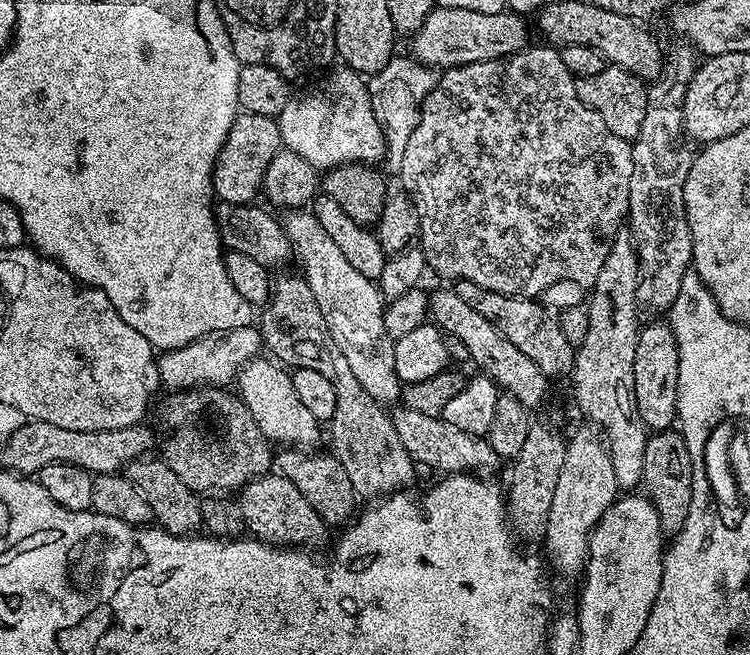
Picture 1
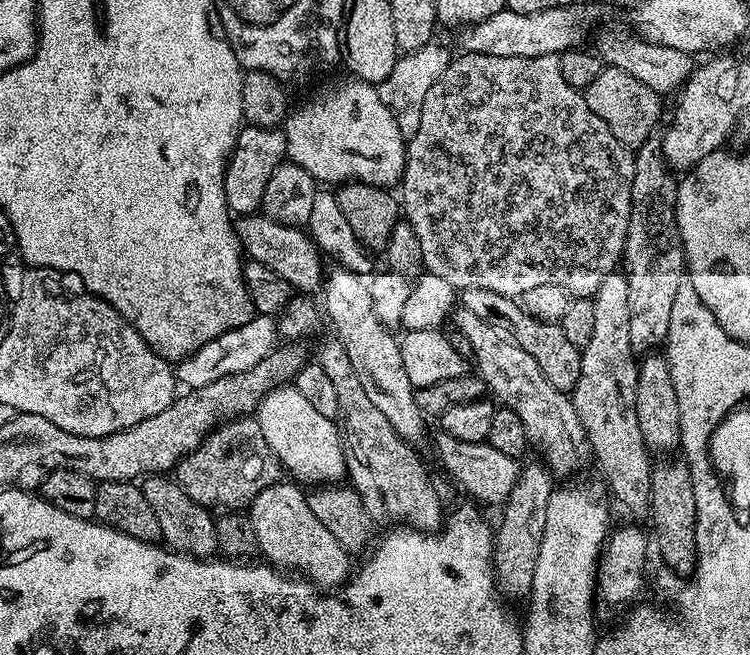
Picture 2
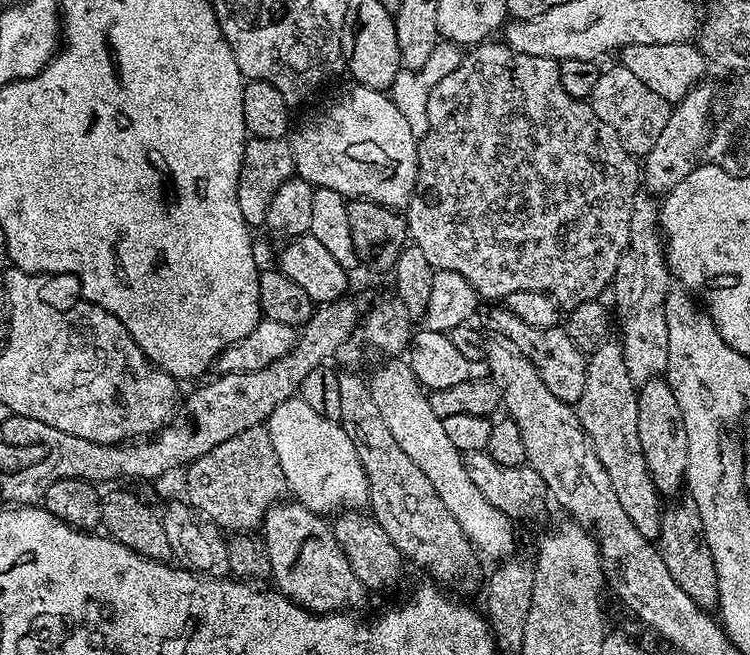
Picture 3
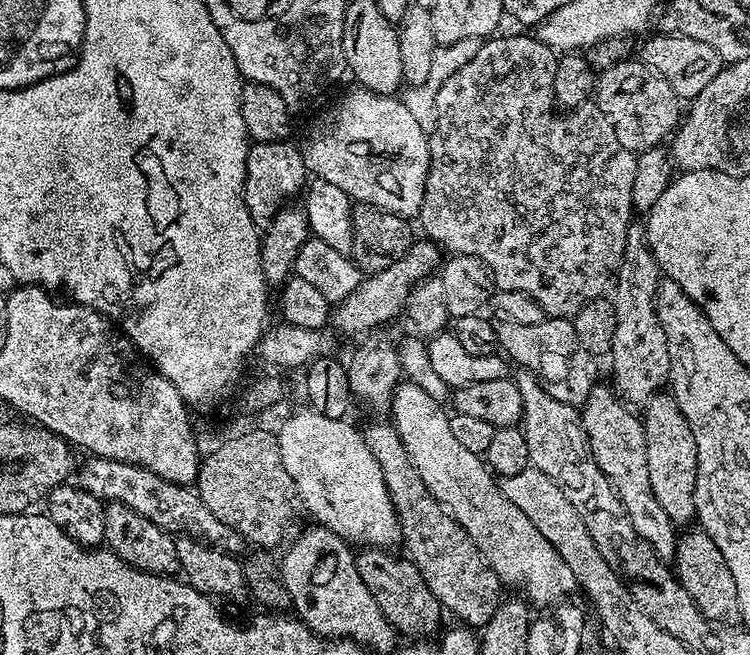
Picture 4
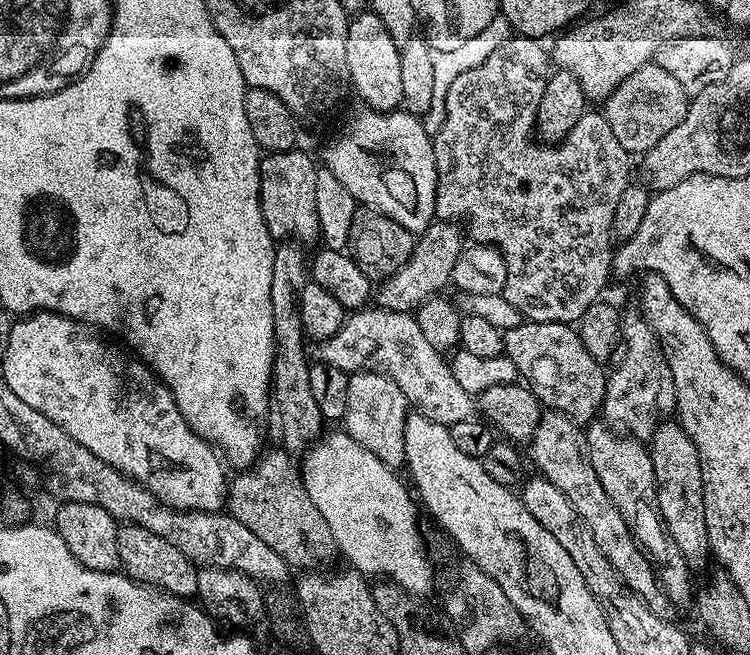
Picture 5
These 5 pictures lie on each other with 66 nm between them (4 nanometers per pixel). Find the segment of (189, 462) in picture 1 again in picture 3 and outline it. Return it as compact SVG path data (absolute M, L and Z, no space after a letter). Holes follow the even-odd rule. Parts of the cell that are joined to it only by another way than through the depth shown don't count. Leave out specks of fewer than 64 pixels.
M264 426L242 430L234 434L234 438L226 438L222 446L214 446L214 450L187 465L187 472L184 480L187 503L204 519L232 534L259 529L268 508L288 492L282 466L278 466L278 454L274 454L274 442L270 442L270 434Z

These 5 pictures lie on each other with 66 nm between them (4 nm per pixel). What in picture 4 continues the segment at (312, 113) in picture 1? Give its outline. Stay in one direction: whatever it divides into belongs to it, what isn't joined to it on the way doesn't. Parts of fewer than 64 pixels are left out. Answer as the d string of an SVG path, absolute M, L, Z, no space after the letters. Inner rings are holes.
M359 86L353 89L353 92L348 92L341 98L340 105L332 116L332 125L322 129L308 145L303 145L306 168L315 179L325 180L346 190L353 202L372 204L395 216L419 217L430 166L429 133L418 126L413 109L396 100L400 98L395 95L379 96L377 92L369 92L367 88Z

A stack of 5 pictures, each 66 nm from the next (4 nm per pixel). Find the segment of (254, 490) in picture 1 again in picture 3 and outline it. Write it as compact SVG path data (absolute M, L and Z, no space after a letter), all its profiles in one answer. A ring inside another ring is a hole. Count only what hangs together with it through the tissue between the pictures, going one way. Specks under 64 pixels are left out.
M286 501L268 508L260 527L271 562L271 579L275 582L275 589L307 612L327 614L356 610L352 608L363 602L366 590L350 569L345 552L334 538L331 525L300 501Z

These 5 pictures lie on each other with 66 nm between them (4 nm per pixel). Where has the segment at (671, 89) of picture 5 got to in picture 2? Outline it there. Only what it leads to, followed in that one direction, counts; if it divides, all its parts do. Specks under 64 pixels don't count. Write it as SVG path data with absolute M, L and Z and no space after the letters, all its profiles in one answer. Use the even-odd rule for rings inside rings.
M606 66L602 74L598 74L598 78L594 78L594 82L583 89L583 94L586 106L590 106L590 110L594 110L594 114L598 114L602 122L606 122L606 126L610 126L618 142L639 146L653 139L652 131L660 120L661 93L650 90L650 86L642 86L642 82L638 82L638 78L630 78L626 70Z

